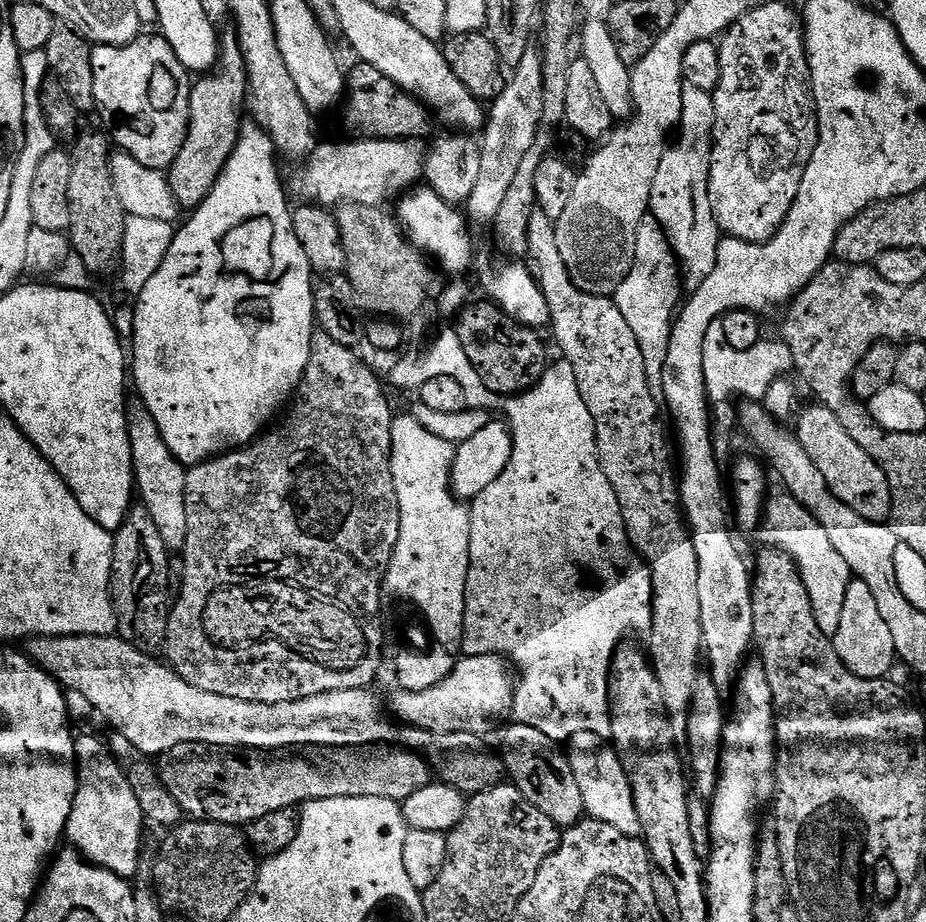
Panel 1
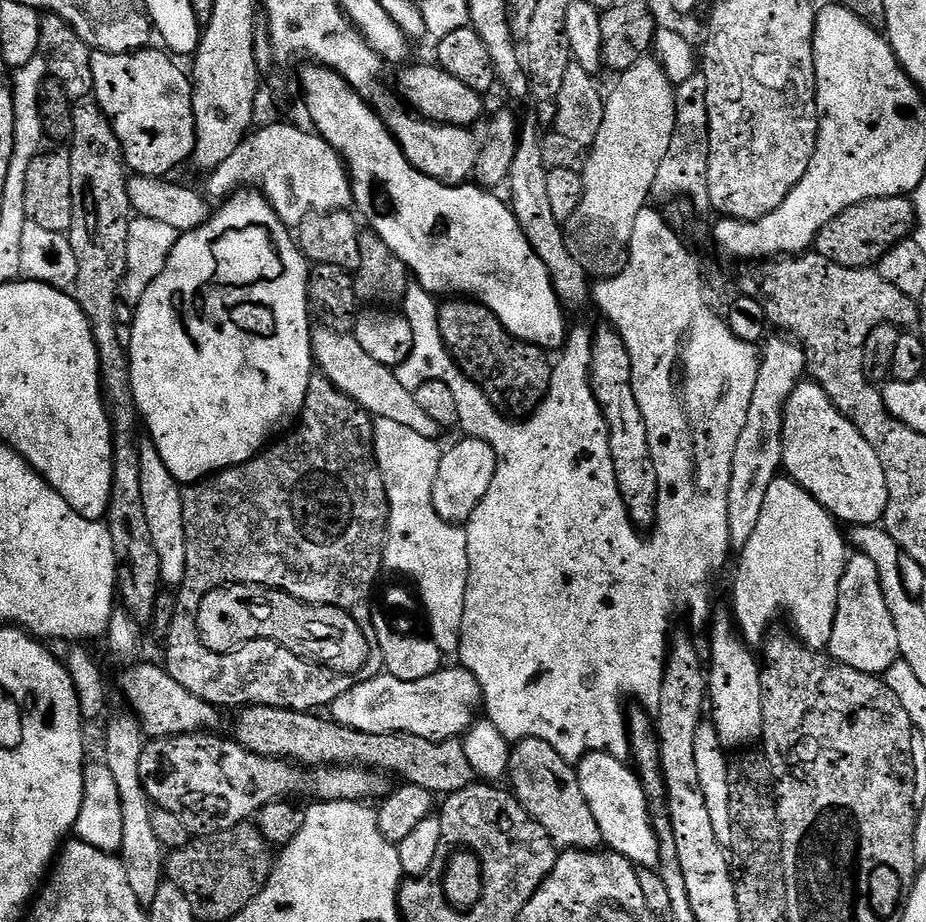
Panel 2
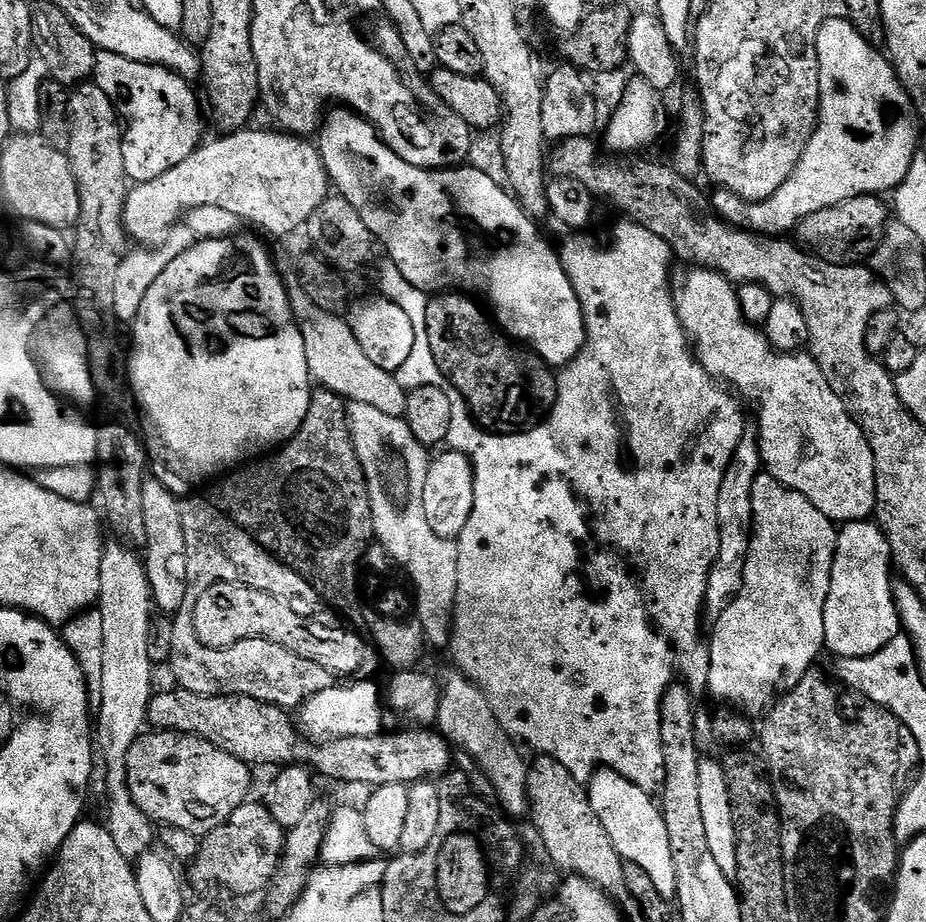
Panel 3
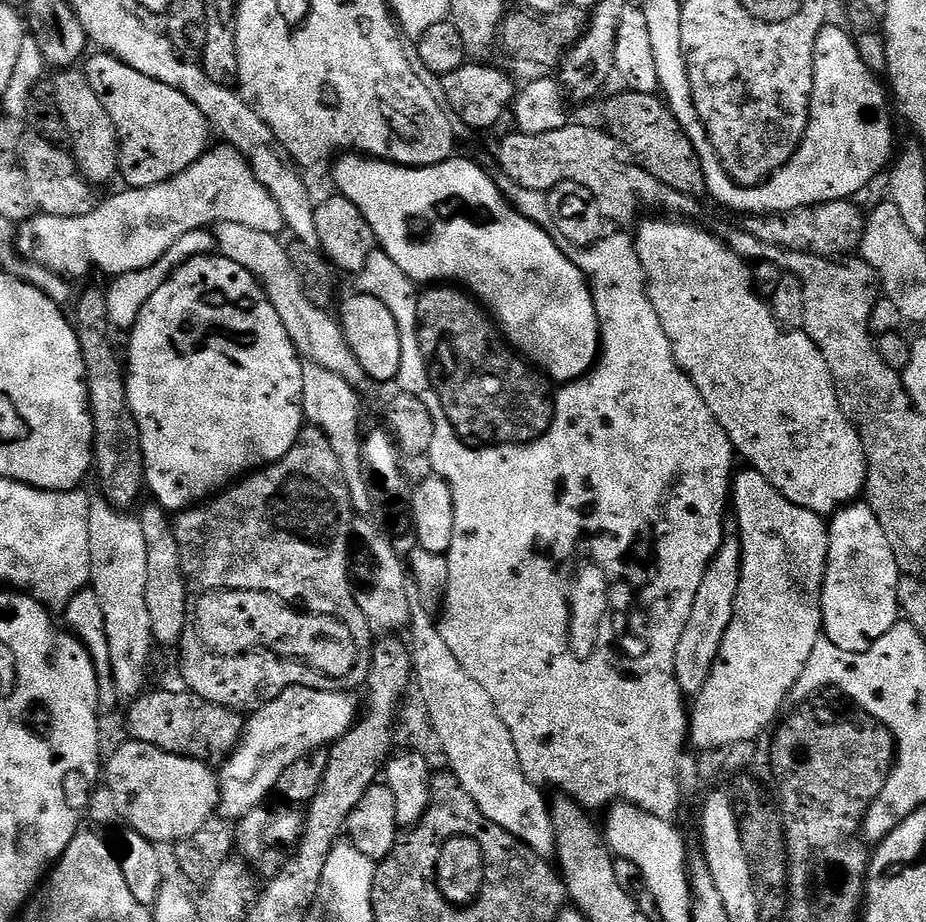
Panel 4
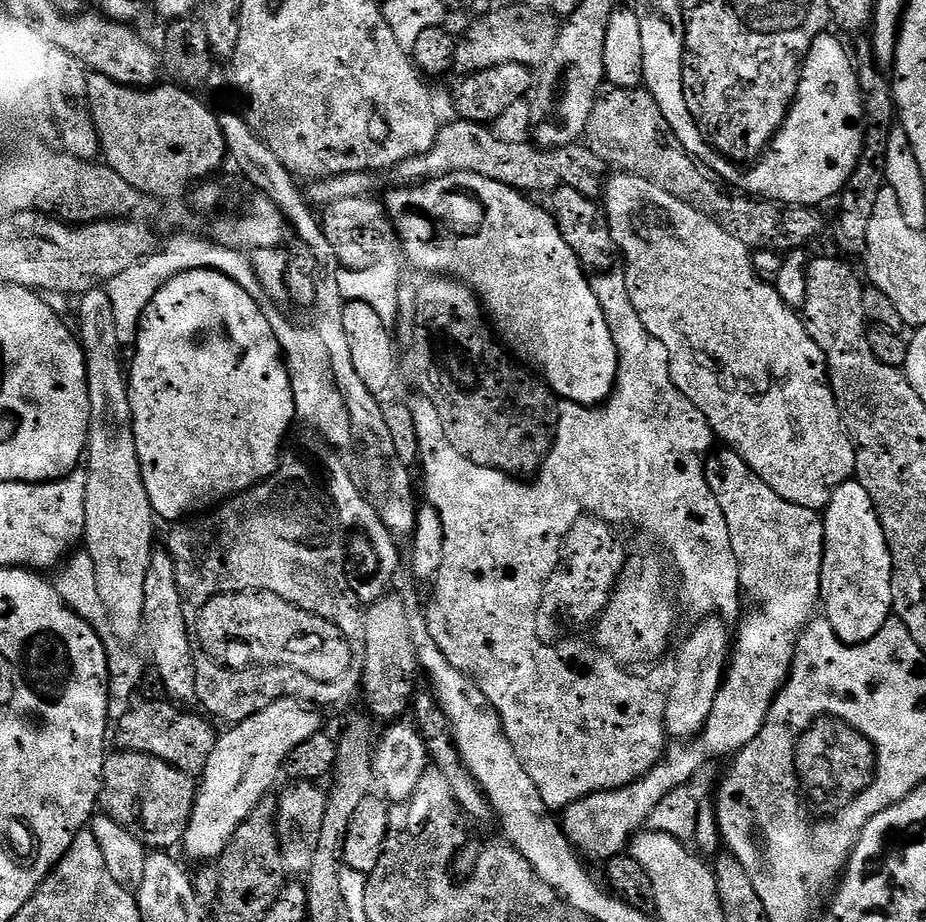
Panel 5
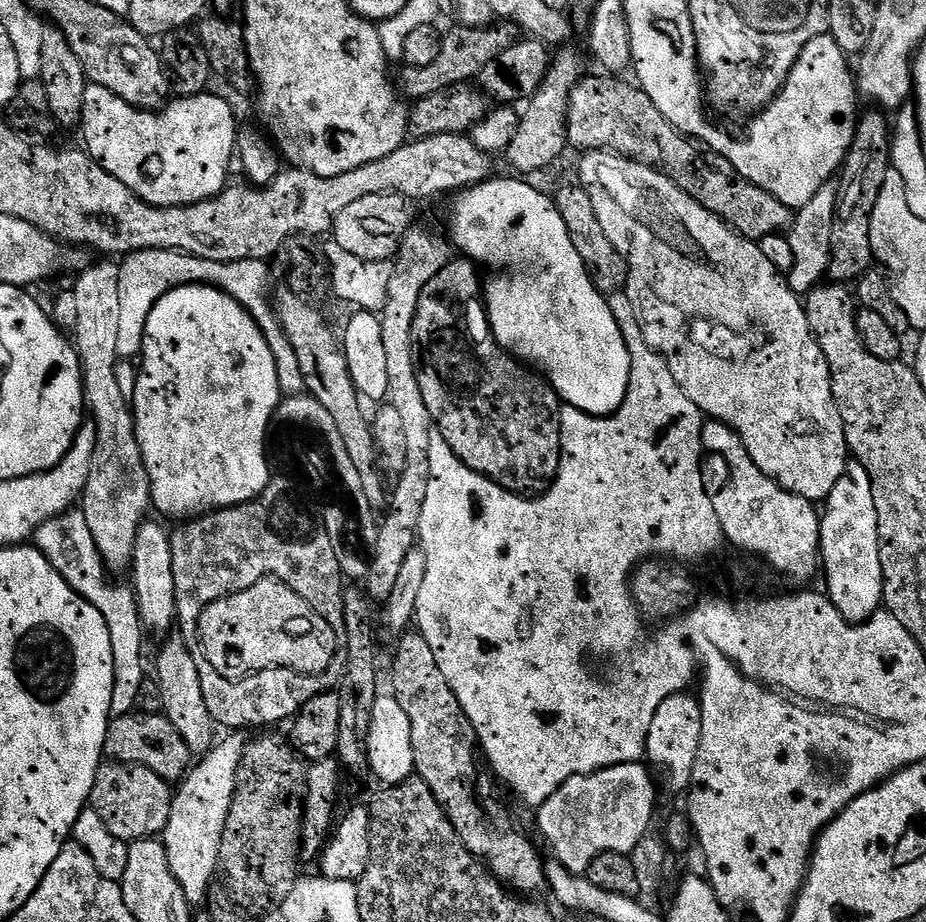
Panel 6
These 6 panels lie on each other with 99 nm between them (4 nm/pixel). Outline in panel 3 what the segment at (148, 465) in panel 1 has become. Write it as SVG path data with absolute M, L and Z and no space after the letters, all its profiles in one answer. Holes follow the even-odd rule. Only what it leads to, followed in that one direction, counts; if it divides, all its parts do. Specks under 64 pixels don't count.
M155 478L144 481L142 486L142 511L146 522L146 544L142 549L144 569L152 587L152 603L161 613L175 614L180 611L182 602L186 602L188 589L188 575L186 574L186 534L182 530L182 510L180 500L162 482Z

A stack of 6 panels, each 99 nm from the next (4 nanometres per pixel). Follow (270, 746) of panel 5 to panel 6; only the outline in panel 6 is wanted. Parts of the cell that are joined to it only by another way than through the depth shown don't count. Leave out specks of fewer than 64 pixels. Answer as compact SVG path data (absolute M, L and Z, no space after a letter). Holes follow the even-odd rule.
M243 735L225 736L228 737L224 741L221 739L213 743L191 765L188 775L179 781L162 833L166 862L170 862L170 874L174 874L178 886L182 886L182 894L186 894L188 903L193 906L203 905L207 901L208 890L217 879L222 834L226 830L232 799L236 796L236 779L240 776L240 763L246 747L246 740L240 737Z

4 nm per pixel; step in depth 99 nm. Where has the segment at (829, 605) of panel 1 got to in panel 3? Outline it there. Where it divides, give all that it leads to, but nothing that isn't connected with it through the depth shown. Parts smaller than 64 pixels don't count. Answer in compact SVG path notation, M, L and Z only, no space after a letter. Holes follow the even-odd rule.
M761 471L754 482L752 541L742 590L711 625L712 641L706 644L706 685L714 699L733 704L733 709L743 710L749 717L759 717L767 713L777 697L798 686L798 682L813 671L812 663L825 651L823 614L830 594L837 533L834 521L826 518L810 498L802 498L802 494L782 486L768 472Z

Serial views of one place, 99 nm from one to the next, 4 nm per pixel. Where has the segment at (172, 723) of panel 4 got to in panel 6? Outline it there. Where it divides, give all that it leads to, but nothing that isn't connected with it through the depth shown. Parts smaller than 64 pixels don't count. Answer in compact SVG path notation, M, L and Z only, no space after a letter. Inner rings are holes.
M127 712L108 721L104 755L109 761L118 764L137 764L154 770L164 780L179 782L188 775L194 753L188 749L182 734L174 730L168 717L159 712Z

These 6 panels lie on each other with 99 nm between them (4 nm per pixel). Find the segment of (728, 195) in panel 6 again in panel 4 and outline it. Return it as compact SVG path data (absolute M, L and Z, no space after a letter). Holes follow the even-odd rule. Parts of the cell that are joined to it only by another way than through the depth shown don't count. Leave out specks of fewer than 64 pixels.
M620 90L605 106L602 124L608 135L620 143L629 157L654 174L658 182L693 198L705 195L699 155L684 127L674 118L667 103L659 95ZM851 199L831 200L795 208L789 212L775 212L772 216L750 216L742 227L770 246L778 246L787 252L801 252L821 256L823 260L848 258L859 249L864 237L865 213Z

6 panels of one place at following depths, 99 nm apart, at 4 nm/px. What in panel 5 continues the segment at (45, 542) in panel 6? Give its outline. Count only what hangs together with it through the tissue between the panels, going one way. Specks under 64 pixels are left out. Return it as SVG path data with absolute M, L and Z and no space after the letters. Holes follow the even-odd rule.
M76 550L59 565L54 583L58 594L72 607L83 620L102 638L102 646L108 659L108 719L115 722L132 708L140 691L140 679L144 676L145 665L131 652L129 645L114 634L114 626L106 614L106 606L98 594L98 582L94 578L94 562L87 550Z

